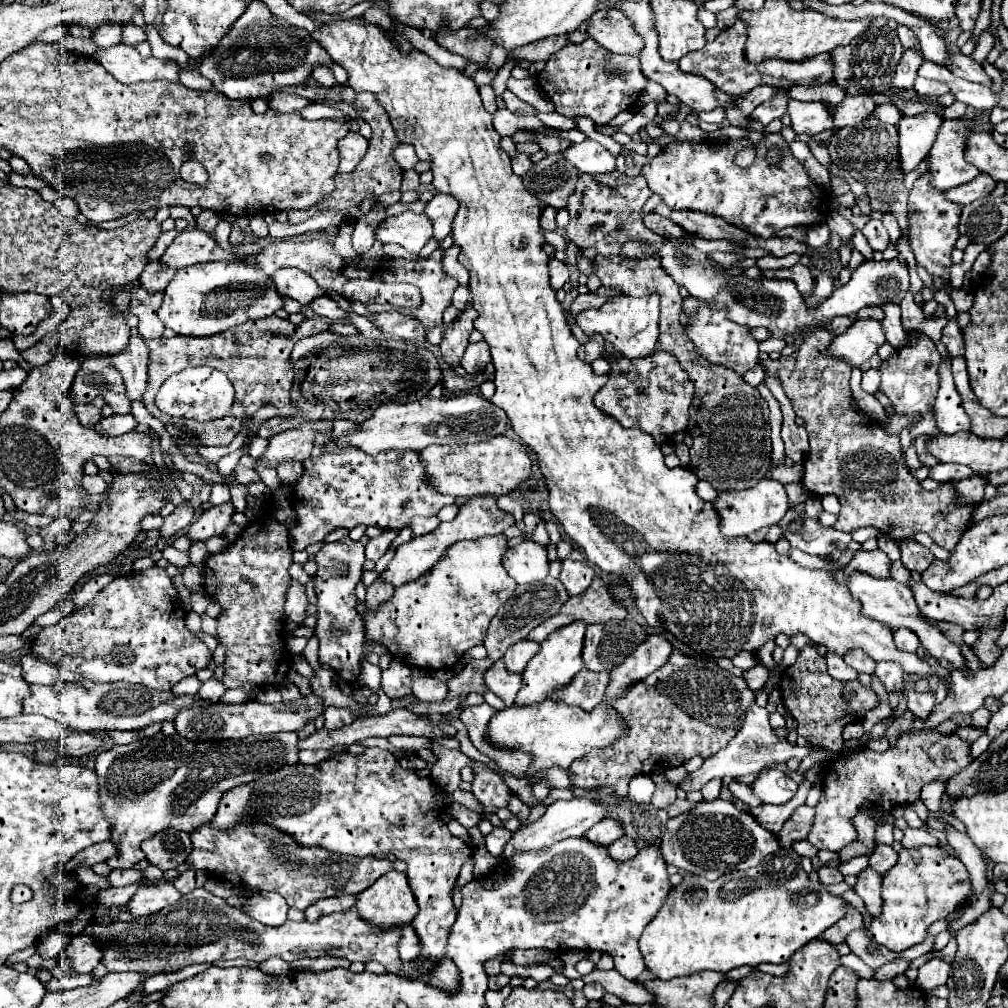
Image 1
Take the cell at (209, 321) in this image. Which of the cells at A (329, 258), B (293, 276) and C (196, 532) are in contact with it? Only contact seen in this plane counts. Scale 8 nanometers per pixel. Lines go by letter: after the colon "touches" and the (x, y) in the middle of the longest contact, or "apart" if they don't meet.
A: touches (256, 268)
B: touches (274, 286)
C: apart

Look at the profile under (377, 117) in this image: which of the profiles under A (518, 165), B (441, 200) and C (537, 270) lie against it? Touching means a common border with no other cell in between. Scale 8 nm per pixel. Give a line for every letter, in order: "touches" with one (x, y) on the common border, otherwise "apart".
A: apart
B: apart
C: touches (385, 111)

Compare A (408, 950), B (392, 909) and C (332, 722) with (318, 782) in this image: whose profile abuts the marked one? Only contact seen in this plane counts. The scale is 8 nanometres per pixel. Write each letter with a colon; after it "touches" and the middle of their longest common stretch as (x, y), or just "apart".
A: touches (418, 939)
B: touches (414, 896)
C: apart

